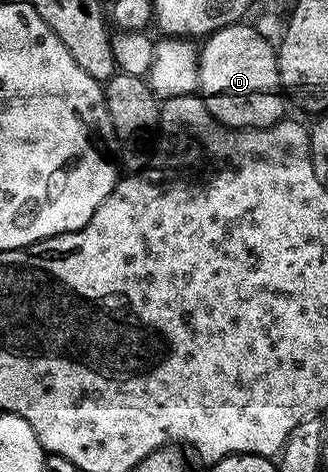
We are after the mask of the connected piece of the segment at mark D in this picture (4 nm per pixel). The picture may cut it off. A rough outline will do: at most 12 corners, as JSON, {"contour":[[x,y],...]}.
{"contour":[[253,26],[200,43],[199,96],[235,130],[286,117],[274,43]]}

